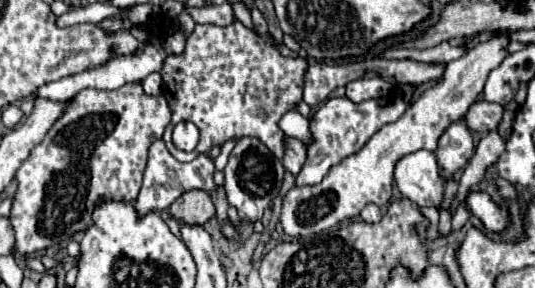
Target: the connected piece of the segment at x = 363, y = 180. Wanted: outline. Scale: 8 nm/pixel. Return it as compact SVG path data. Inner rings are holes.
M497 37L473 47L471 51L465 53L465 57L449 61L445 65L443 77L433 87L423 91L415 101L411 101L399 121L383 125L363 145L363 149L359 149L357 153L343 159L339 165L335 165L321 183L289 189L289 193L283 197L281 217L279 217L283 231L295 239L311 237L323 229L329 229L333 225L359 217L361 209L367 203L375 203L379 207L387 205L391 199L393 167L397 159L419 149L427 149L427 151L437 149L437 141L441 133L453 121L461 119L467 113L467 109L483 93L487 75L495 67L499 67L501 61L507 57L507 51L505 51L507 43L509 41L505 37Z

